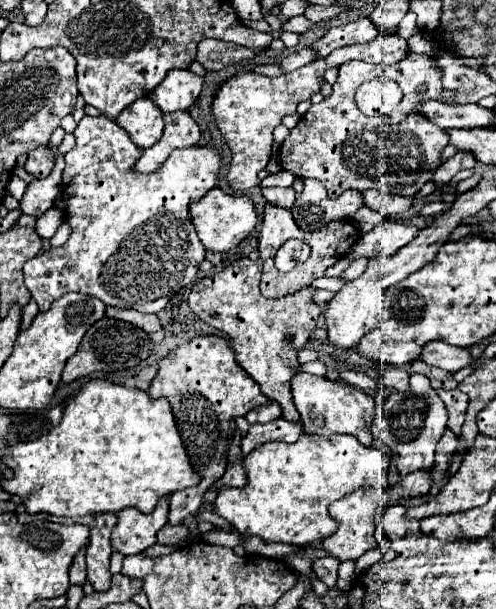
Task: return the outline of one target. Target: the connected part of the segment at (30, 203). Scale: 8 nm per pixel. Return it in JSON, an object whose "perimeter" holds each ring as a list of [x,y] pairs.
{"perimeter":[[[68,133],[58,147],[58,157],[48,177],[42,181],[32,181],[20,201],[20,211],[24,215],[42,217],[50,207],[54,207],[54,201],[61,192],[62,169],[65,167],[64,153],[74,147],[74,137]]]}

